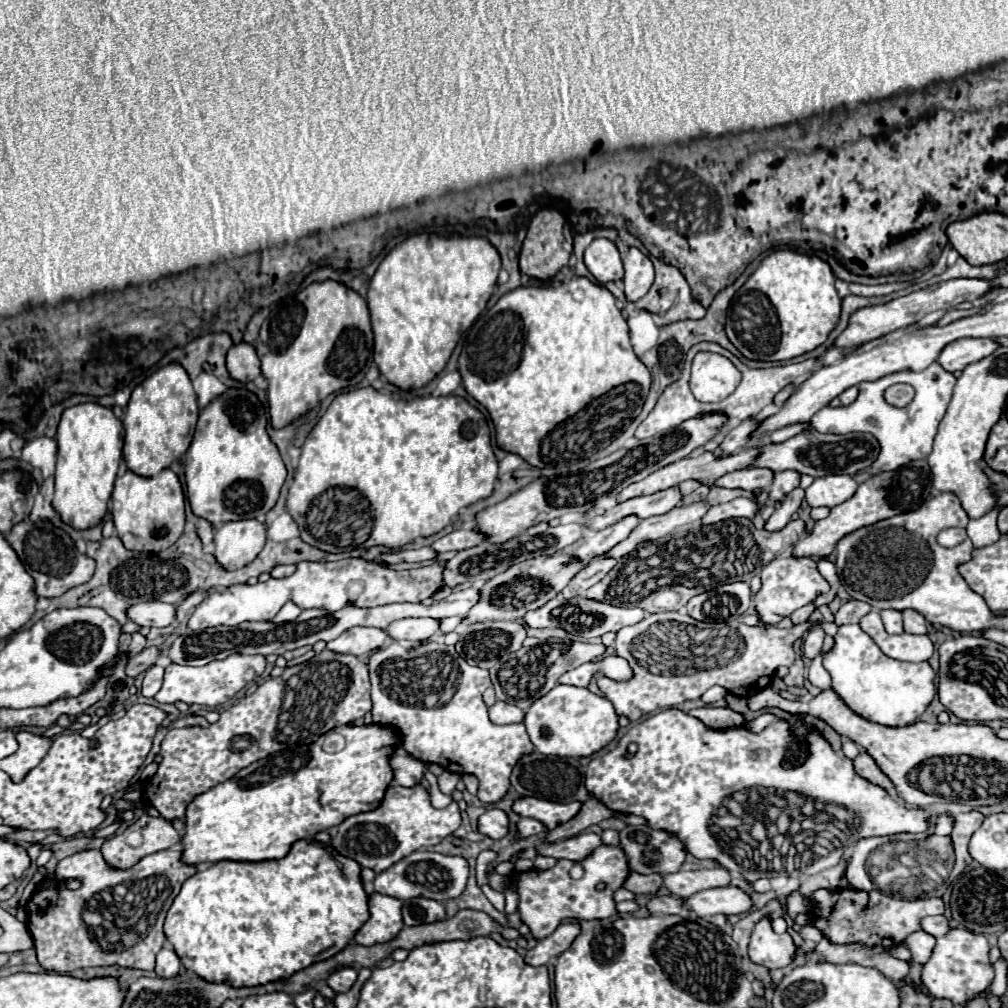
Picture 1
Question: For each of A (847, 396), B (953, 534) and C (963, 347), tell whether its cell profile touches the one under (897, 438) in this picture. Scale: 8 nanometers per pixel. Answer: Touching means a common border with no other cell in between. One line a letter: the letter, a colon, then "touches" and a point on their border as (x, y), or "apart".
A: touches (847, 404)
B: apart
C: touches (943, 367)

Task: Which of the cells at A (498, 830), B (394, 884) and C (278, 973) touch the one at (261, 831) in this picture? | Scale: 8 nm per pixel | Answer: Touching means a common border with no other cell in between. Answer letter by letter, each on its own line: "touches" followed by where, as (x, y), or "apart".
A: apart
B: apart
C: touches (265, 859)

